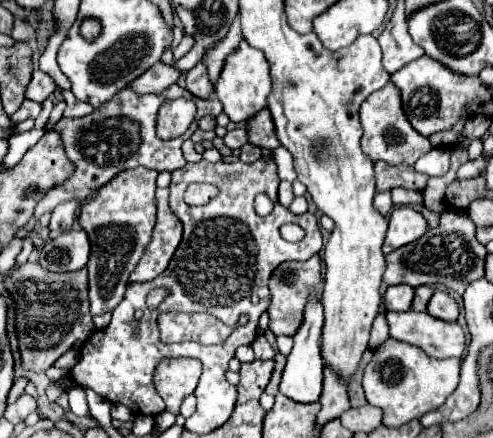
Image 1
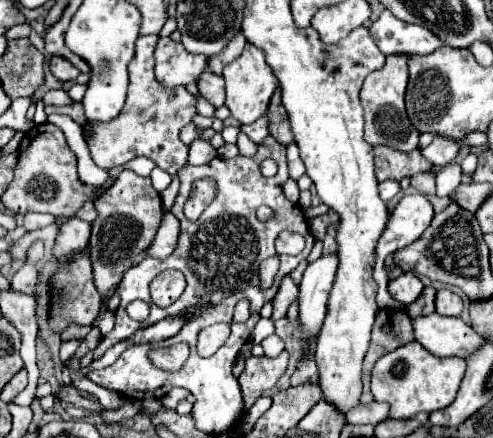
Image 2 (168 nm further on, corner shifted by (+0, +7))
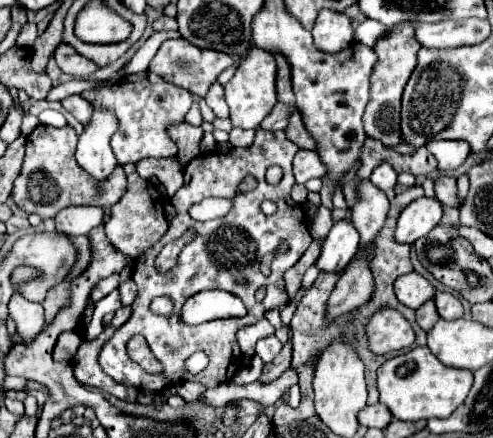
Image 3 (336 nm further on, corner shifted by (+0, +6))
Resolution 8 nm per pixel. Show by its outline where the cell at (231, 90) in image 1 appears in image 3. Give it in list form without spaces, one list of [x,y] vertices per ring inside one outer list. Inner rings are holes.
[[[252,48],[250,54],[246,56],[246,60],[236,68],[232,80],[224,86],[226,90],[226,102],[230,106],[230,120],[232,126],[238,128],[252,128],[258,130],[260,122],[270,114],[270,110],[274,108],[274,104],[278,102],[276,98],[276,62],[274,56],[266,50],[260,48]]]

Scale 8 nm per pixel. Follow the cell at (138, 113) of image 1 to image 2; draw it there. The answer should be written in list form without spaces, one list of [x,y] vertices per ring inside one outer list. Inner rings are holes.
[[[144,35],[138,39],[136,45],[136,57],[132,59],[128,73],[130,73],[130,85],[122,113],[108,123],[90,125],[90,141],[88,149],[94,159],[94,163],[102,169],[112,169],[118,165],[124,165],[132,157],[144,155],[152,159],[160,169],[168,171],[172,175],[172,184],[169,185],[160,197],[162,208],[170,211],[179,191],[177,171],[188,163],[188,145],[180,141],[180,129],[192,121],[196,115],[196,95],[192,95],[186,87],[174,87],[166,89],[162,87],[154,77],[154,50],[158,43],[158,35]]]

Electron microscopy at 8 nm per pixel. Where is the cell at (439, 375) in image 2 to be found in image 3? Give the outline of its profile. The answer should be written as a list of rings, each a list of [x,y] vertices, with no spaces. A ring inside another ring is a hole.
[[[426,346],[398,354],[378,368],[380,402],[388,406],[395,419],[415,422],[448,418],[468,396],[474,376],[470,370],[444,366]]]

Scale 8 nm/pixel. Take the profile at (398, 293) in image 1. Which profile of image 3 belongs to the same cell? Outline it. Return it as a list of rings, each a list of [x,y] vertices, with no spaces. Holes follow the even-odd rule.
[[[410,272],[400,276],[394,282],[394,292],[396,298],[406,304],[408,308],[420,308],[426,300],[432,300],[436,294],[436,288],[418,272]]]

